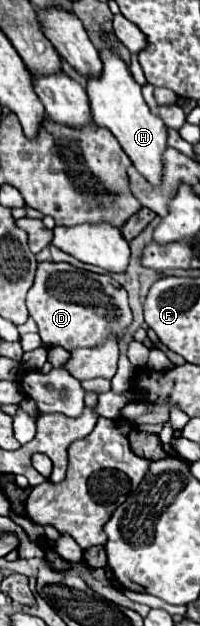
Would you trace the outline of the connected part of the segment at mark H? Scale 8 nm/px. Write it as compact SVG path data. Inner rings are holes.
M107 48L99 50L99 56L103 62L103 72L97 78L89 78L85 88L93 122L111 130L125 154L131 158L133 166L145 176L149 184L161 186L161 154L167 142L167 126L159 120L159 116L151 114L147 102L143 100L141 86L133 80L127 64Z

